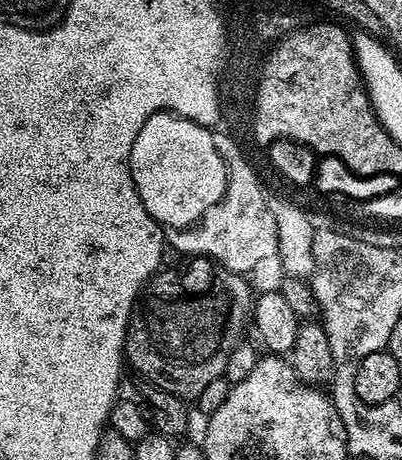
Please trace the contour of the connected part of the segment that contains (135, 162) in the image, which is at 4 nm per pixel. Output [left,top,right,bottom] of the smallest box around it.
[131,112,229,233]

